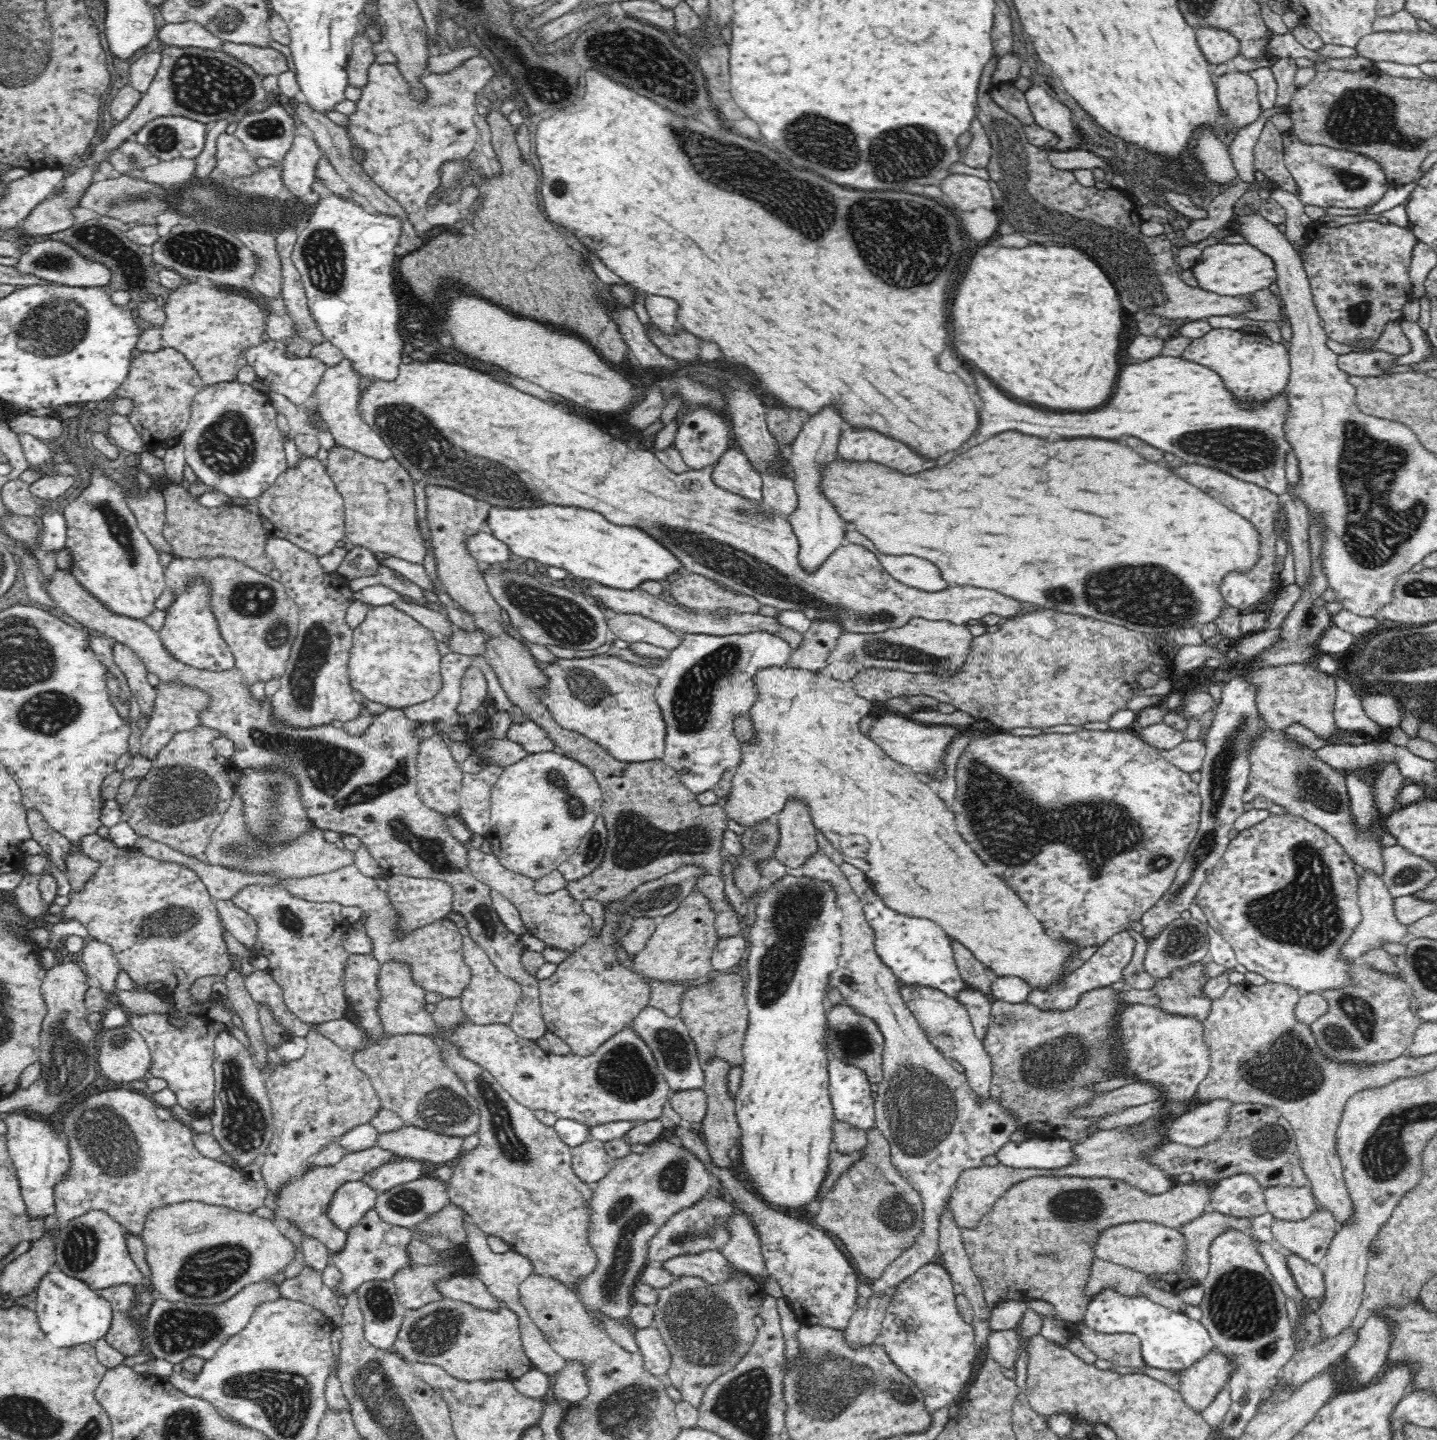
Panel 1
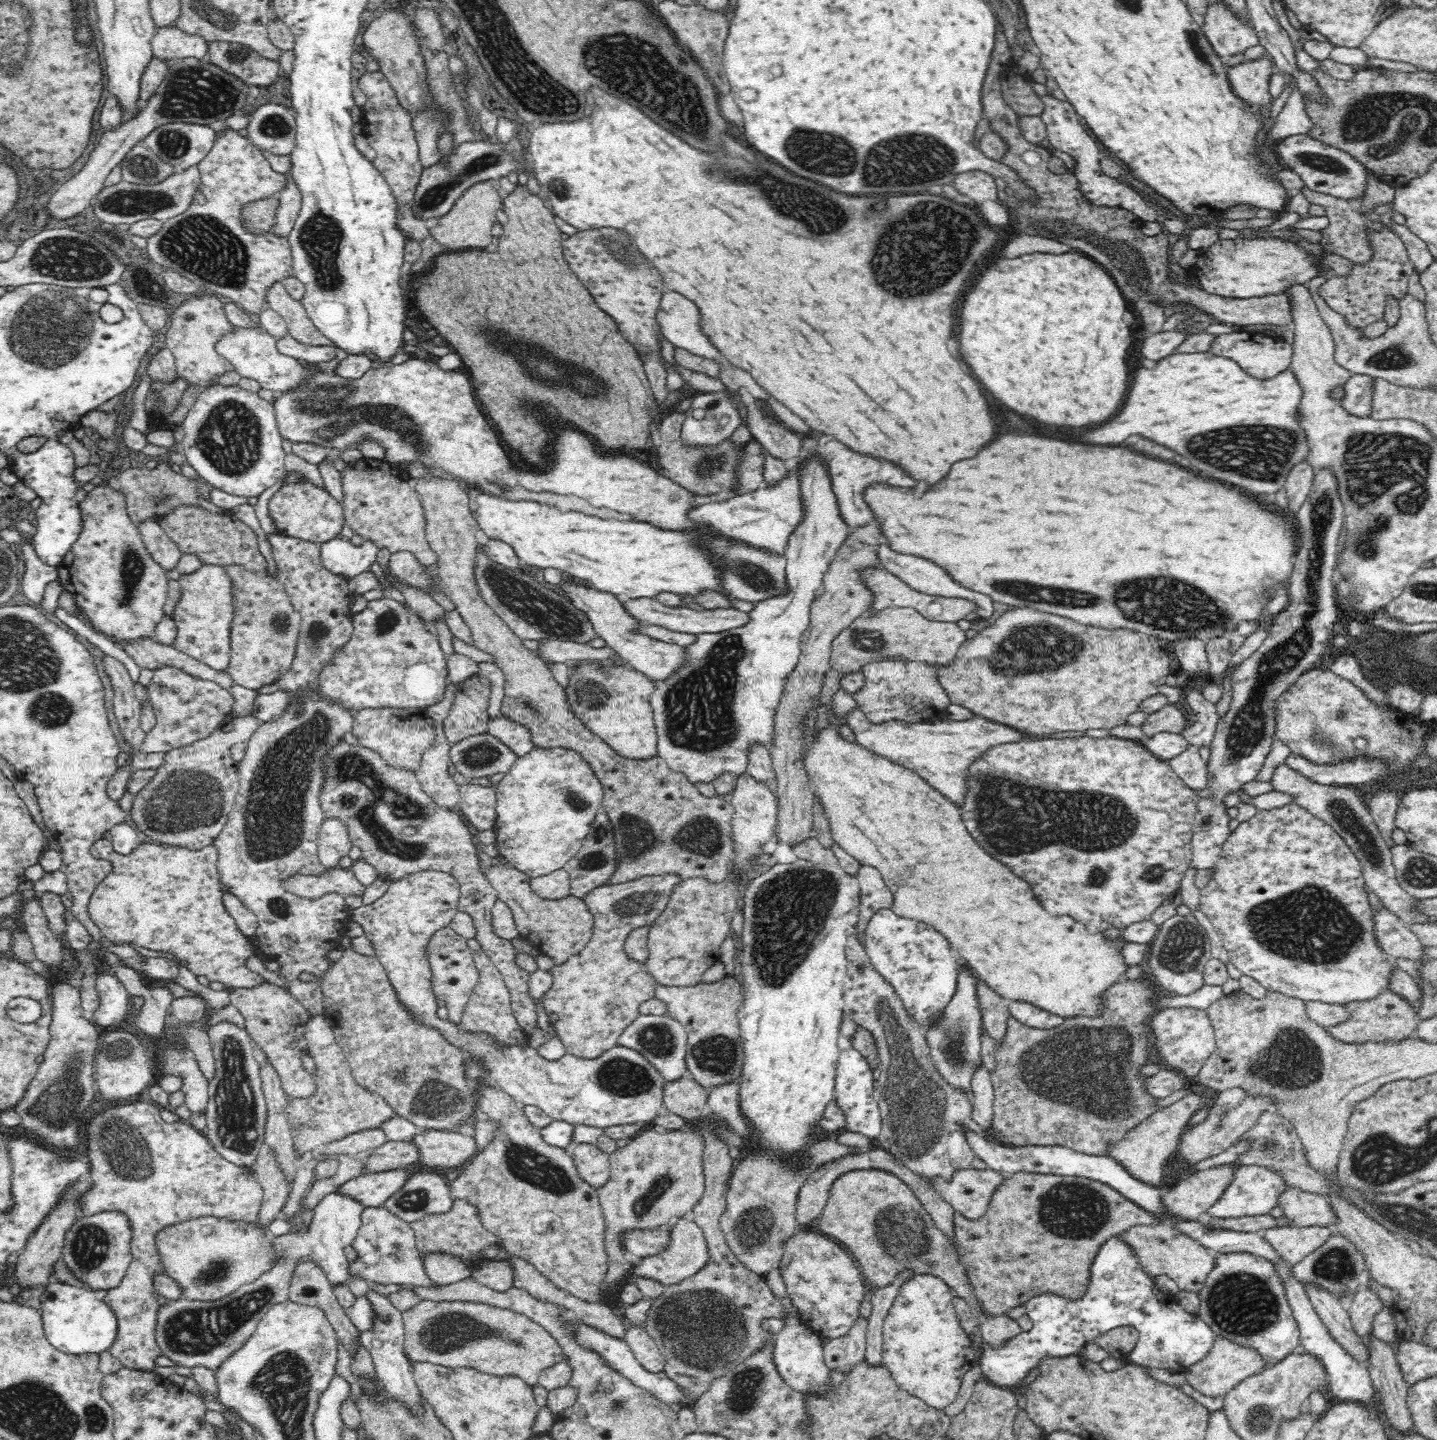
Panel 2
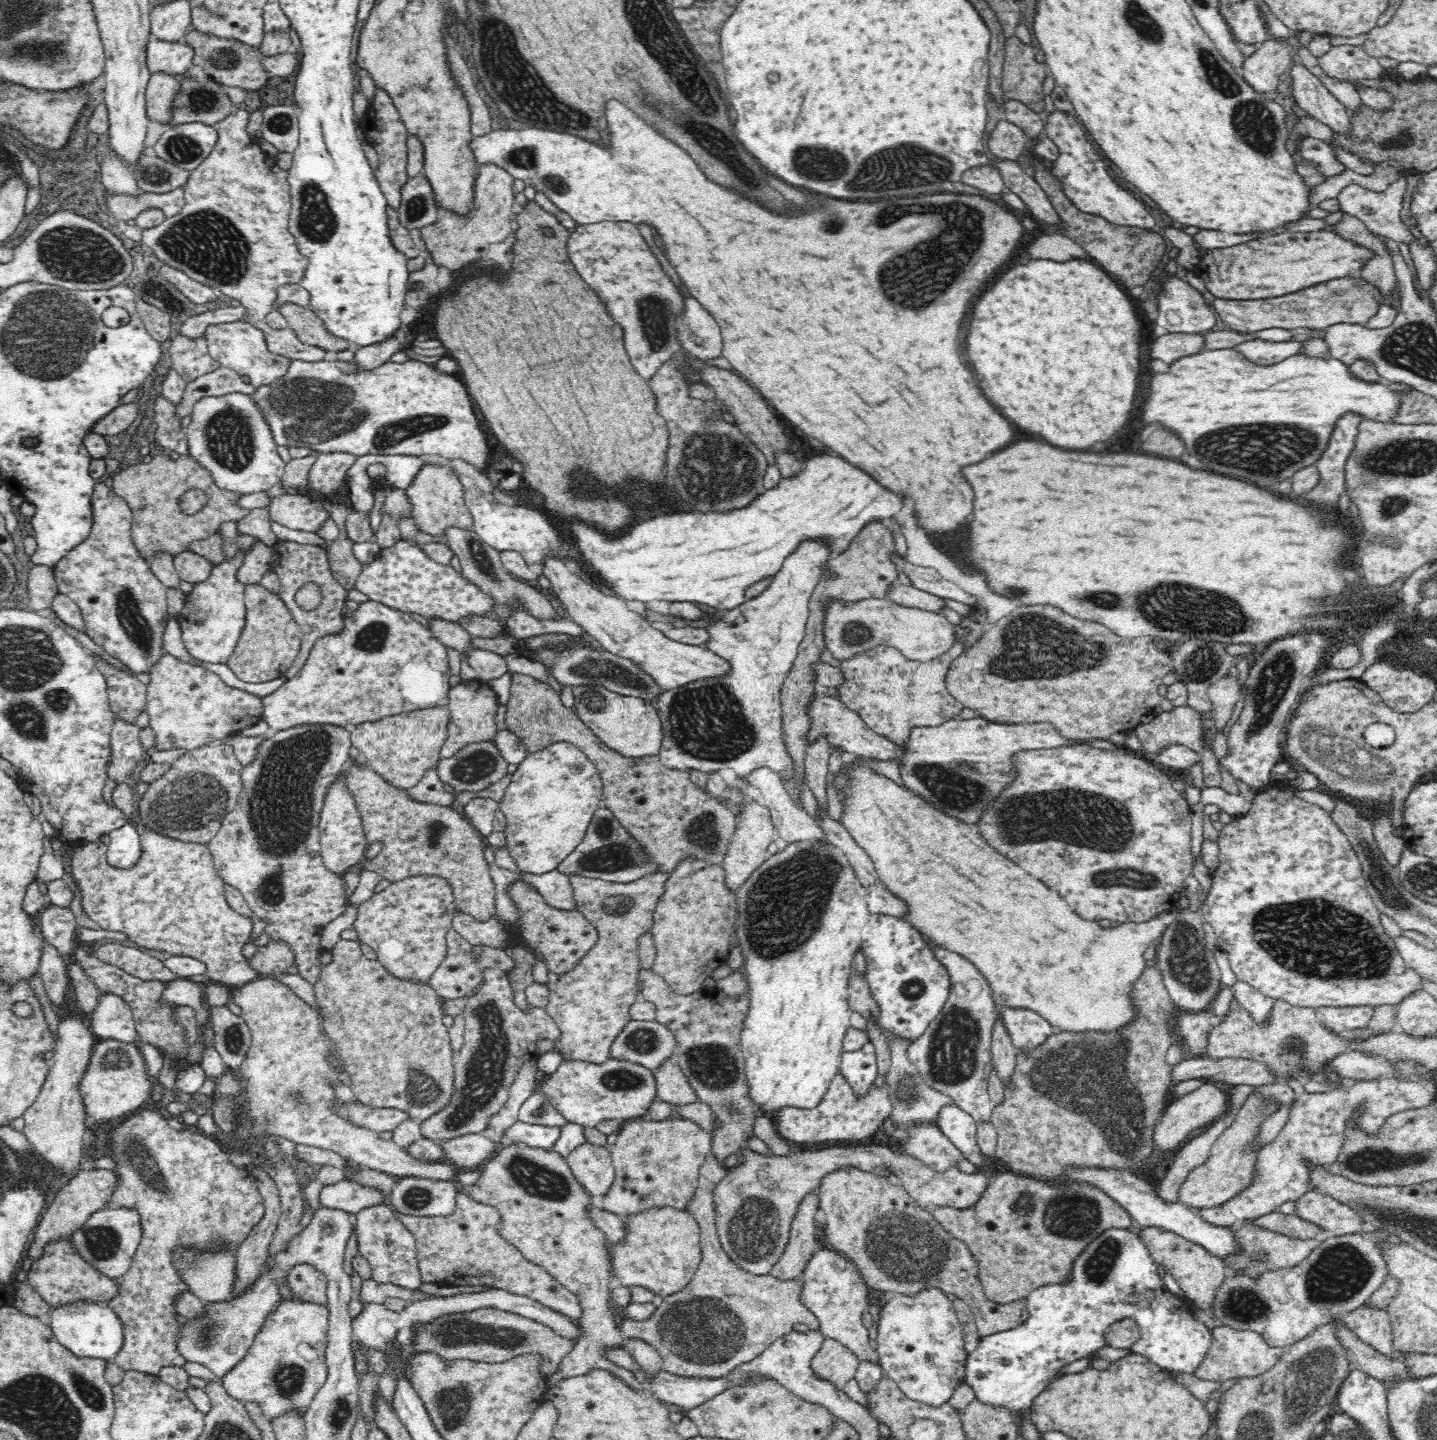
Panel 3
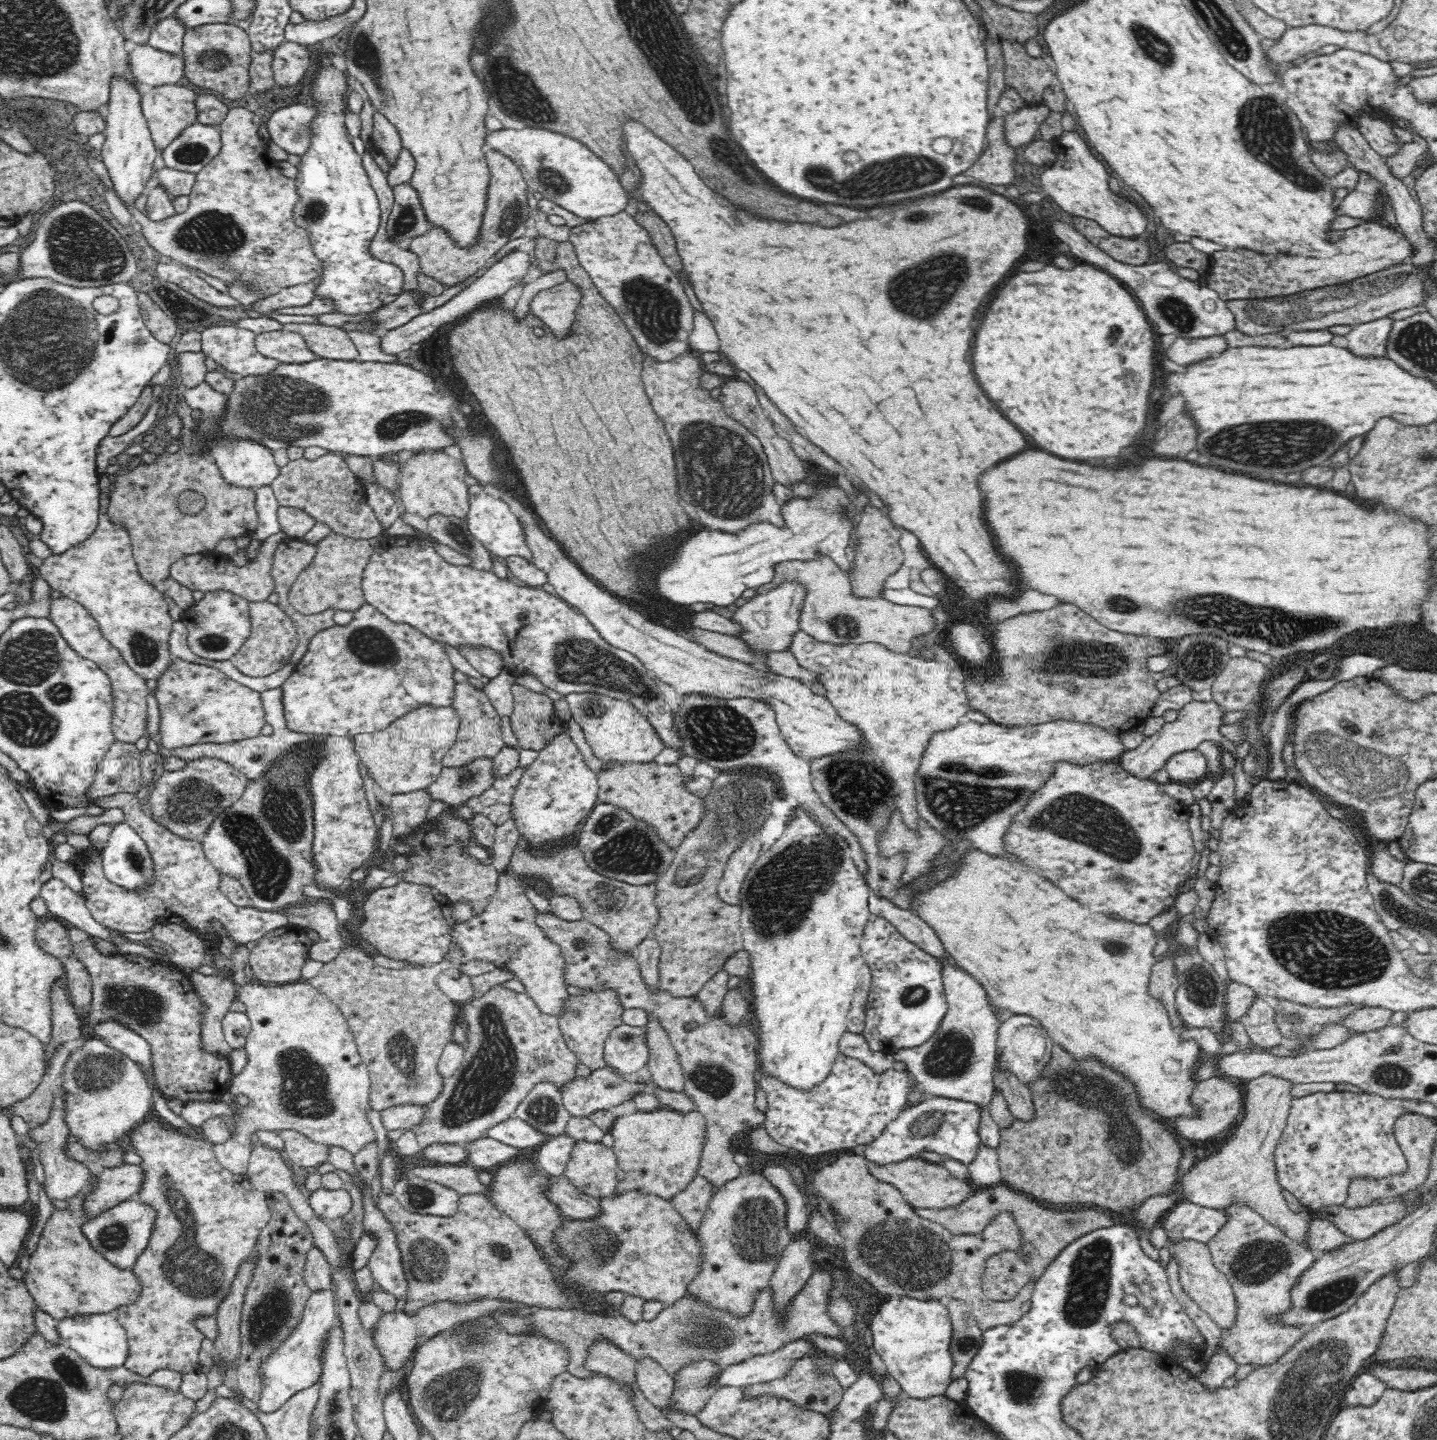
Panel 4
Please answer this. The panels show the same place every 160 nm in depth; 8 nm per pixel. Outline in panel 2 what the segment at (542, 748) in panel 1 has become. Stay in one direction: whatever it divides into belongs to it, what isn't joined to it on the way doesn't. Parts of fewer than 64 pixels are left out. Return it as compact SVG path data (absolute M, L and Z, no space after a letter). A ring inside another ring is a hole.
M505 715L490 718L488 722L488 733L499 738L508 749L512 749L518 757L524 757L536 748L532 742L530 730L519 722L510 720Z

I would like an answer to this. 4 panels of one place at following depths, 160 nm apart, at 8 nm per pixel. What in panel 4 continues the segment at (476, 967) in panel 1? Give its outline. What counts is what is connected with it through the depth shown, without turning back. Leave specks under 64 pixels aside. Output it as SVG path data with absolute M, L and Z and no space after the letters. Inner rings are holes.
M504 982L494 984L494 986L488 989L484 995L470 1001L465 1007L463 1007L462 1013L459 1015L458 1020L463 1024L463 1027L467 1033L466 1042L463 1044L465 1047L464 1058L462 1064L459 1065L452 1076L449 1076L447 1080L444 1080L441 1095L434 1102L431 1102L428 1106L426 1106L424 1118L421 1118L419 1124L414 1127L414 1131L421 1149L432 1144L458 1145L466 1142L472 1142L472 1140L476 1140L478 1138L486 1137L486 1132L488 1129L491 1129L499 1122L504 1122L513 1116L513 1112L516 1110L517 1106L524 1100L526 1094L528 1094L528 1092L534 1088L535 1084L538 1084L538 1082L542 1082L544 1080L549 1080L556 1086L560 1087L562 1084L564 1084L564 1082L568 1082L568 1080L572 1080L574 1076L577 1076L575 1068L579 1060L578 1057L576 1057L576 1055L568 1048L568 1045L566 1045L564 1036L561 1034L559 1028L558 1019L551 1014L542 1012L526 992L514 992L513 990L506 988Z

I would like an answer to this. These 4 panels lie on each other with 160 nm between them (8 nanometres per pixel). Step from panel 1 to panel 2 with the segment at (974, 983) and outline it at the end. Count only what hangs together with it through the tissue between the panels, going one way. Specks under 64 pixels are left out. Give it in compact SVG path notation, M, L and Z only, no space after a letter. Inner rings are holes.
M965 962L964 966L967 966L966 969L976 977L976 1001L978 1001L984 1028L994 1041L1004 1038L1010 1012L1006 999L979 978Z

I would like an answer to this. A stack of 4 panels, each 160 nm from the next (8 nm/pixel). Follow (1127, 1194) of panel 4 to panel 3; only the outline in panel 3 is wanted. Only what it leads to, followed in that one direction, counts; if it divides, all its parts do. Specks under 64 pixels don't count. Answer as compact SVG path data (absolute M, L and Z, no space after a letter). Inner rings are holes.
M1146 967L1142 974L1132 982L1130 990L1130 1001L1134 1007L1134 1018L1128 1025L1118 1031L1102 1033L1100 1031L1084 1031L1082 1033L1072 1033L1070 1031L1056 1030L1042 1044L1036 1048L1019 1052L1016 1056L1016 1068L1010 1076L1010 1082L1004 1084L1004 1100L1000 1104L994 1105L991 1114L991 1123L997 1130L996 1158L1002 1160L1010 1171L1020 1172L1028 1176L1043 1180L1062 1181L1064 1173L1062 1168L1077 1164L1078 1166L1103 1166L1103 1168L1128 1168L1141 1174L1141 1170L1146 1170L1144 1160L1152 1154L1154 1141L1152 1141L1152 1128L1158 1122L1160 1116L1166 1108L1166 1094L1171 1090L1170 1070L1171 1066L1166 1063L1165 1055L1168 1048L1175 1043L1172 1030L1173 1020L1179 1012L1176 1005L1170 998L1168 989L1162 982L1162 973L1158 967Z

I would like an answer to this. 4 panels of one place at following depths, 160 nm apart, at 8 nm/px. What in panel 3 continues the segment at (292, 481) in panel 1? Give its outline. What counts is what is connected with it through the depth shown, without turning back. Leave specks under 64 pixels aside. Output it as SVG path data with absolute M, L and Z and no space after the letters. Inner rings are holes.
M280 494L268 504L272 521L302 532L318 532L330 518L320 499L308 494Z

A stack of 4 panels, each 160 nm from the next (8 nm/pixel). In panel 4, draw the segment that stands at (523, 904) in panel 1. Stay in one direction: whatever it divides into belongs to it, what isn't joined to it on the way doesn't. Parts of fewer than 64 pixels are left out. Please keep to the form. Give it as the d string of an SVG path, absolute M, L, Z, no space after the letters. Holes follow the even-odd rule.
M536 910L536 916L535 916L536 925L540 927L544 931L544 934L548 939L550 939L552 942L556 943L558 947L560 947L560 950L562 951L562 958L564 961L564 980L567 982L567 984L571 984L572 986L576 986L576 988L602 988L602 986L607 986L607 988L613 988L621 998L621 1004L623 1004L623 1007L628 1008L641 1008L642 1010L645 1010L649 1015L652 1015L658 1019L658 1023L662 1026L662 1029L665 1030L667 1033L668 1038L670 1039L670 1042L672 1043L672 1046L676 1049L679 1063L681 1064L682 1070L684 1071L684 1090L685 1094L688 1095L697 1106L697 1111L705 1118L706 1126L707 1126L707 1139L703 1148L703 1153L701 1156L701 1161L699 1164L699 1174L702 1176L705 1176L712 1184L713 1186L722 1186L724 1182L728 1182L728 1180L732 1180L732 1178L738 1178L740 1176L740 1166L734 1162L734 1152L733 1146L734 1142L742 1136L742 1134L748 1134L751 1132L752 1129L762 1126L765 1122L765 1114L760 1112L755 1105L755 1098L756 1098L756 1089L757 1089L757 1056L756 1056L756 1050L758 1047L758 1039L757 1039L757 1032L756 1032L756 1026L753 1024L754 1019L751 1017L750 1014L744 1018L744 1020L740 1020L740 1023L737 1023L736 1025L730 1025L728 1023L727 1018L721 1014L709 1014L707 1011L707 1008L705 1008L704 1003L697 998L696 996L691 997L682 997L682 996L672 996L667 990L664 990L661 986L654 986L654 988L651 988L651 986L648 986L644 979L642 978L640 967L638 966L638 963L636 963L636 959L634 959L633 955L618 955L618 953L614 953L614 949L612 949L612 943L608 941L608 933L604 932L600 927L594 926L592 923L587 921L586 919L582 918L580 920L564 920L563 918L558 918L554 913L550 912L540 912ZM688 1024L696 1024L696 1028L686 1028Z

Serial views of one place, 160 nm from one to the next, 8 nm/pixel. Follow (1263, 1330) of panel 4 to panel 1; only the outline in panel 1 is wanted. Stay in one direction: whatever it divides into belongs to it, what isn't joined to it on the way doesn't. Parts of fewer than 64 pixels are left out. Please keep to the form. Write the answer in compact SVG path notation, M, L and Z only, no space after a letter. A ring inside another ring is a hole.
M1319 1204L1304 1220L1277 1219L1272 1222L1274 1243L1316 1266L1324 1263L1337 1230L1335 1216L1325 1206ZM1214 1349L1187 1370L1179 1372L1177 1390L1188 1408L1201 1413L1227 1384L1233 1366L1228 1357Z

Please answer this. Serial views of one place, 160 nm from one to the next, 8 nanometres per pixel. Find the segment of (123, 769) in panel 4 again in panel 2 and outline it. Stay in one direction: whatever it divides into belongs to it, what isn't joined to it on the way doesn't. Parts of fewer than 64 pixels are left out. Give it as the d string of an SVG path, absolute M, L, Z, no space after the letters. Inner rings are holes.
M105 654L101 662L114 691L113 710L120 734L130 748L137 749L142 745L145 732L140 728L141 703L134 693L134 683L127 668L117 658Z

